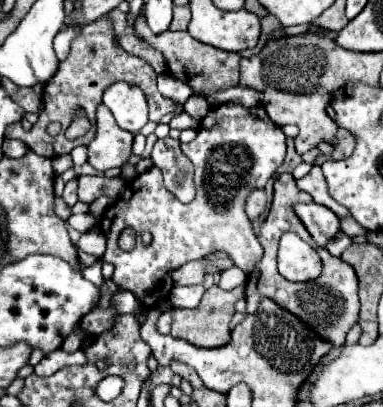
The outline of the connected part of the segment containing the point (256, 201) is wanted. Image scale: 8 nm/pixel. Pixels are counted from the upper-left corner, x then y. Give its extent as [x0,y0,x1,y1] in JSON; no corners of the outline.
[247,190,267,220]

